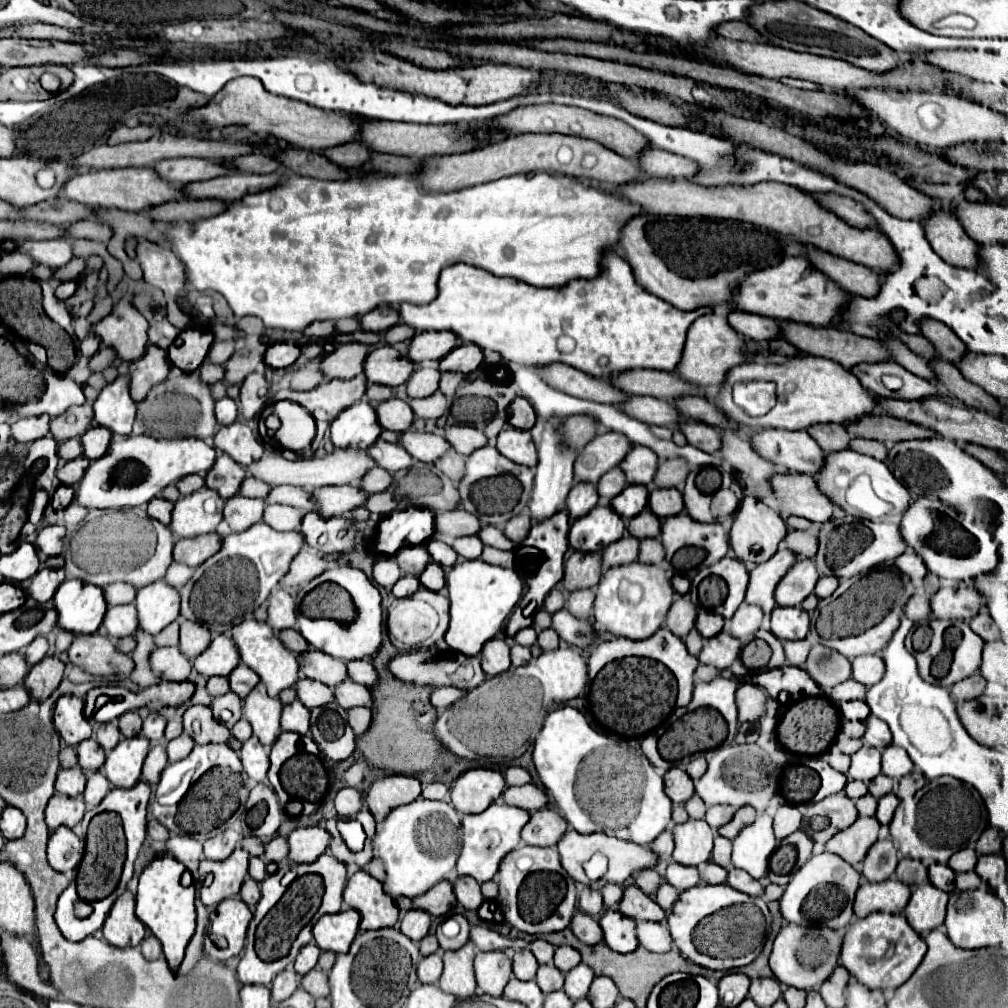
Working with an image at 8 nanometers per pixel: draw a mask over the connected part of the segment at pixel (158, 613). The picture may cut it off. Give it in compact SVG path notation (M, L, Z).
M166 581L150 583L138 589L136 609L138 609L140 627L146 633L156 635L164 627L168 627L176 617L180 617L178 615L178 591L170 587Z

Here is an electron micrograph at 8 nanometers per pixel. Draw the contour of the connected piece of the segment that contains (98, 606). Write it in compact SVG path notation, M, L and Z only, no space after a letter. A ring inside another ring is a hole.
M80 579L64 581L54 595L54 603L58 609L58 627L82 635L96 633L108 609L104 591Z

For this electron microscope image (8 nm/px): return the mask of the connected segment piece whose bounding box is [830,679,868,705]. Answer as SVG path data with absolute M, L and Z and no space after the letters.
M848 679L846 683L840 683L838 687L834 687L830 699L838 705L842 701L850 701L850 699L864 699L866 695L866 687L862 687L862 683L854 681L854 679Z

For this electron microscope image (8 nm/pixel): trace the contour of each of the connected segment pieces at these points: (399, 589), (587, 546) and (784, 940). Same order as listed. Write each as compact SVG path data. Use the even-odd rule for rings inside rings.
M406 575L406 577L402 577L402 579L394 585L392 593L394 593L394 597L408 597L408 595L416 593L416 591L418 591L418 587L420 587L420 581L418 581L416 577Z
M594 507L586 519L578 519L570 527L570 545L576 551L600 553L610 543L618 541L626 531L624 519L612 507Z
M796 923L782 925L778 937L774 939L774 949L770 955L770 969L774 977L796 989L814 989L824 983L838 965L842 935L834 929L818 929L818 927L798 927Z

